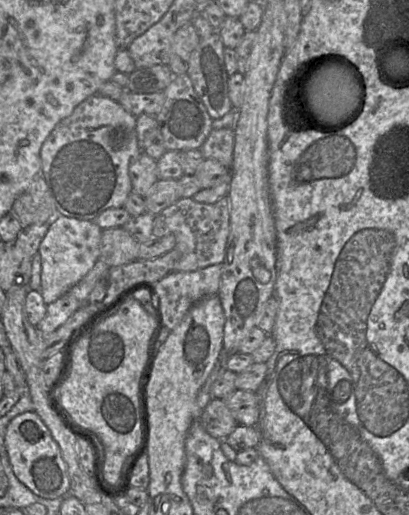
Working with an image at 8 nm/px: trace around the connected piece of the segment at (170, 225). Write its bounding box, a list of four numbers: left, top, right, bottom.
[152,196,230,272]

